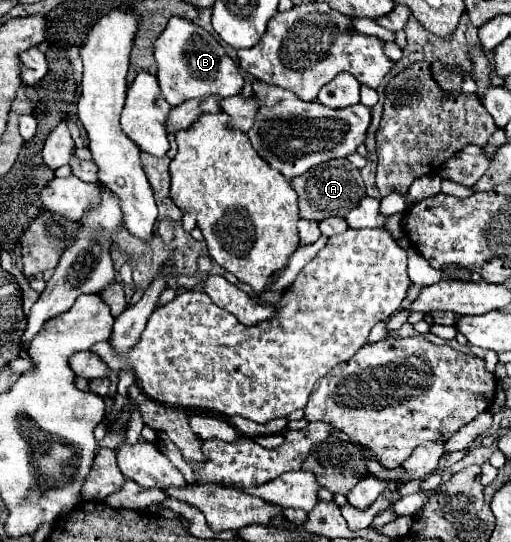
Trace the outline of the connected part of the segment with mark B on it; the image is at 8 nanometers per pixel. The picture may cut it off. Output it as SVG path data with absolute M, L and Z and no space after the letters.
M172 17L168 21L166 31L156 41L154 57L158 63L156 77L160 89L172 107L194 97L206 97L206 95L230 97L242 91L244 79L236 63L226 55L224 47L208 31L204 31L202 27L198 27L188 19Z

